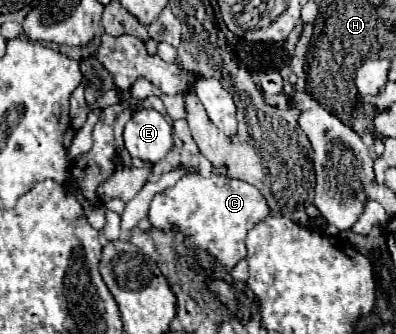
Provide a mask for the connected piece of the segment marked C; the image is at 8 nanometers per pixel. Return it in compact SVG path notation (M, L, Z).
M202 175L186 177L192 177L192 181L182 183L182 187L170 187L152 199L148 213L150 223L164 233L172 229L180 231L188 251L212 255L226 271L232 271L236 263L246 257L246 233L270 215L270 207L256 187L240 179L224 175L212 175L208 179Z

